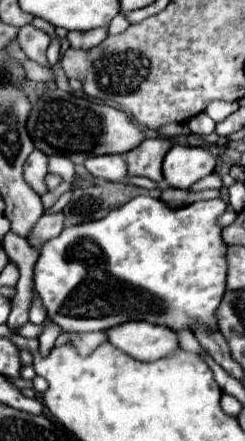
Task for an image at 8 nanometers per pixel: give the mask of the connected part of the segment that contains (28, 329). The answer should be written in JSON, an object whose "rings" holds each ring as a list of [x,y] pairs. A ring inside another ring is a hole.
{"rings":[[[24,323],[24,325],[22,325],[22,327],[18,327],[16,331],[18,331],[18,335],[22,335],[22,337],[28,337],[28,339],[36,339],[36,337],[40,337],[40,333],[42,333],[42,325]]]}

